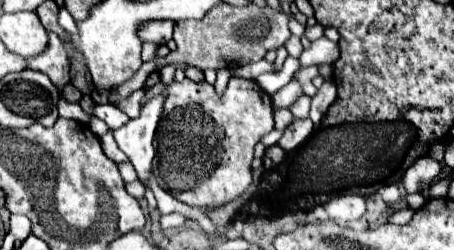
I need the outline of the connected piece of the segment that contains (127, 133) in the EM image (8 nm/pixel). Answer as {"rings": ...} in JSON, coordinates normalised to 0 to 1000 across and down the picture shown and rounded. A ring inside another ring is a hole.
{"rings":[[[366,360],[348,384],[339,384],[335,400],[326,400],[313,424],[304,472],[282,480],[273,504],[264,504],[260,520],[247,528],[260,592],[282,624],[282,640],[300,672],[304,720],[313,736],[326,728],[335,640],[344,624],[344,600],[335,576],[339,576],[339,544],[344,544],[361,400],[366,400]]]}

